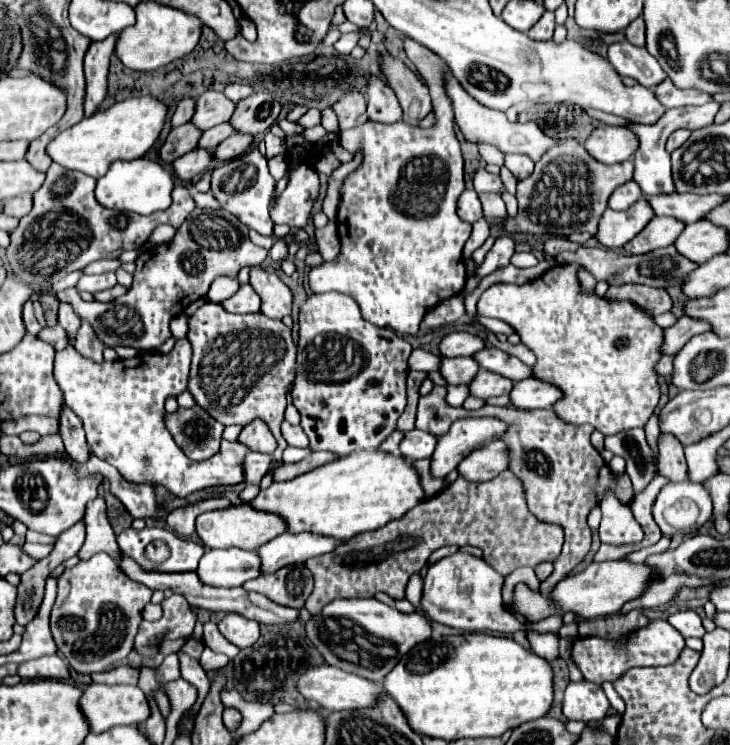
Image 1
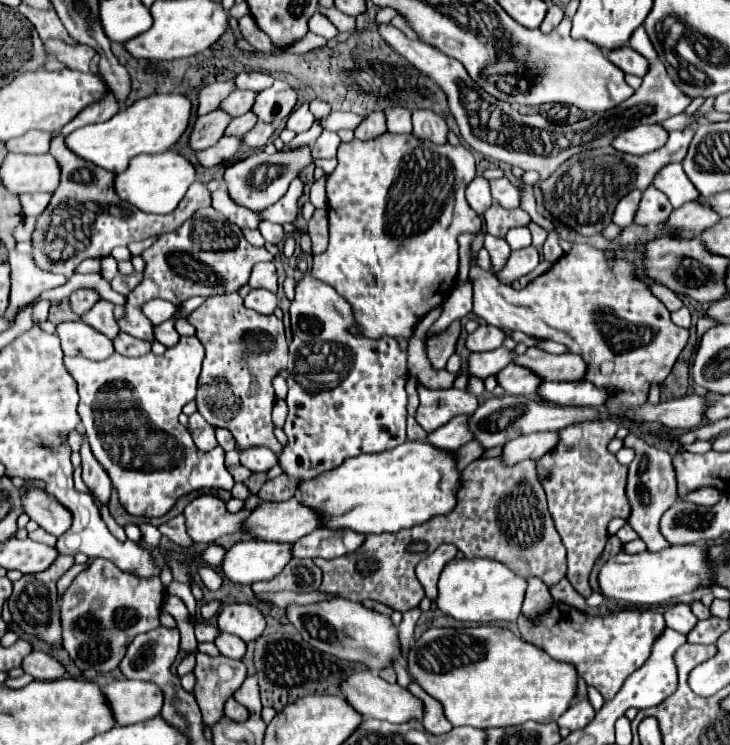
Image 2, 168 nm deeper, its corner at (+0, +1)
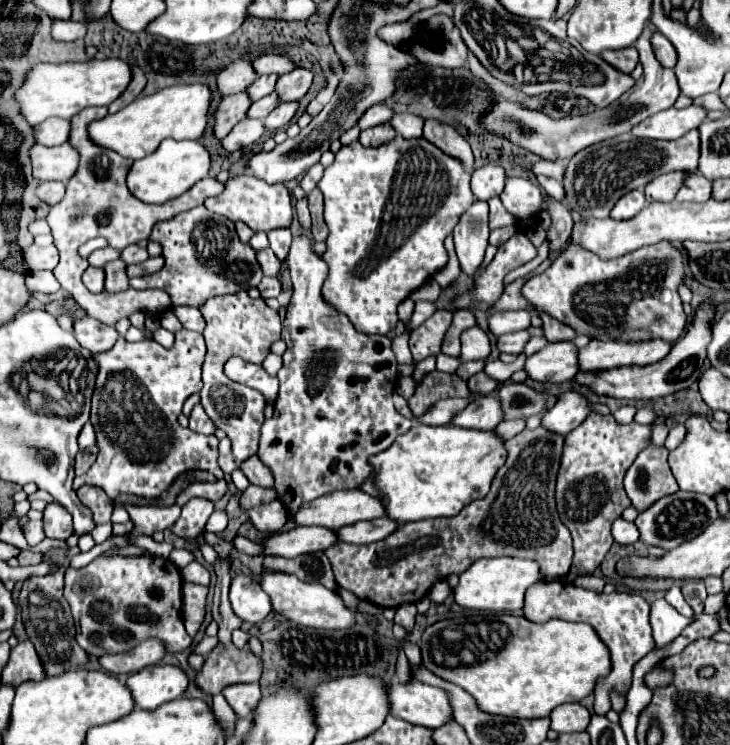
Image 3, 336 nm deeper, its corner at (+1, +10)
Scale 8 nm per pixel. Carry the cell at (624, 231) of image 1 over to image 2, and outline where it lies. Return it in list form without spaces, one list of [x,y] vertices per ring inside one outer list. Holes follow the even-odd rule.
[[[649,187],[643,191],[643,199],[633,217],[633,223],[643,225],[643,227],[651,225],[651,223],[661,223],[671,213],[671,209],[673,207],[669,205],[669,199],[655,187]]]

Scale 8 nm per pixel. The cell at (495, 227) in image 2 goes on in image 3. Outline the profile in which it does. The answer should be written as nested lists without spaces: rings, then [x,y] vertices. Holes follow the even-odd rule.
[[[499,197],[490,198],[488,200],[489,206],[489,228],[490,230],[496,230],[496,228],[502,228],[502,226],[510,226],[510,224],[516,224],[516,218],[502,206]]]

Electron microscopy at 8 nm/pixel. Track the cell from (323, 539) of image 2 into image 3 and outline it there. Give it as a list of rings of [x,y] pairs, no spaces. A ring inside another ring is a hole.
[[[376,518],[376,520],[366,520],[360,524],[352,524],[348,528],[340,528],[340,540],[342,542],[352,542],[352,544],[368,544],[376,540],[384,540],[390,534],[398,530],[398,522],[390,518]]]

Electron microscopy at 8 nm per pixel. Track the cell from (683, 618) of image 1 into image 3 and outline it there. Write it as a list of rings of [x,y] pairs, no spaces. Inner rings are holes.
[[[674,586],[674,588],[670,588],[668,592],[666,592],[666,602],[670,602],[680,614],[684,614],[684,616],[692,616],[694,612],[692,612],[692,608],[688,608],[688,604],[686,604],[686,600],[684,600],[684,596],[682,596],[682,592],[680,592],[680,588],[678,586]]]

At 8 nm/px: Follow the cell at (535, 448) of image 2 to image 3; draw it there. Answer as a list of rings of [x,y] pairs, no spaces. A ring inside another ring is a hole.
[[[568,390],[568,392],[564,392],[564,394],[558,396],[556,404],[552,406],[552,410],[544,416],[542,426],[548,428],[550,432],[568,434],[580,422],[586,420],[586,416],[590,414],[590,410],[592,410],[592,404],[588,402],[588,398],[582,392]]]

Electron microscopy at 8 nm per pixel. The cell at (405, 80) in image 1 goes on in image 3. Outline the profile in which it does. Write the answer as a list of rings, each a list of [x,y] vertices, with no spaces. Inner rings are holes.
[[[426,120],[424,138],[432,142],[436,148],[440,148],[444,154],[460,160],[468,170],[472,168],[474,156],[470,144],[454,128],[448,128],[446,124],[440,124],[436,120]]]

